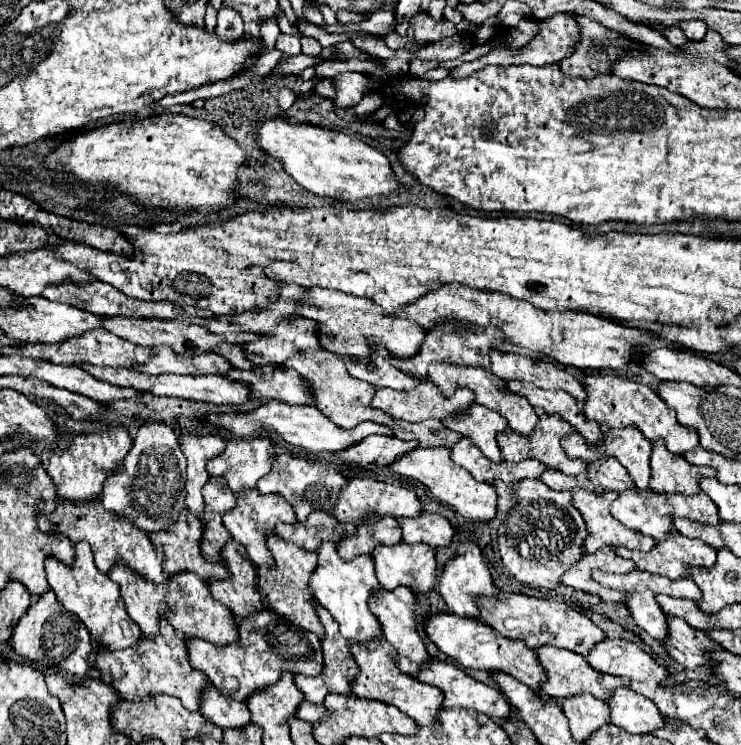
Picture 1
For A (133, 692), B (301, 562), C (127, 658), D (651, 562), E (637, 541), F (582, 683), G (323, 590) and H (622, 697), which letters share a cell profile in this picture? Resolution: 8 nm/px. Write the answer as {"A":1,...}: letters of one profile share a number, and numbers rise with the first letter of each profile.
{"A":1,"B":2,"C":1,"D":3,"E":4,"F":5,"G":6,"H":7}

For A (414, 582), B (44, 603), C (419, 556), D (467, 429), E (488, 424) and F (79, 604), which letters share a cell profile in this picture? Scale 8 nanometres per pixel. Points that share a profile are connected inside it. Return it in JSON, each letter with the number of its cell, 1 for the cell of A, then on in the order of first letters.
{"A":1,"B":2,"C":1,"D":3,"E":3,"F":4}

